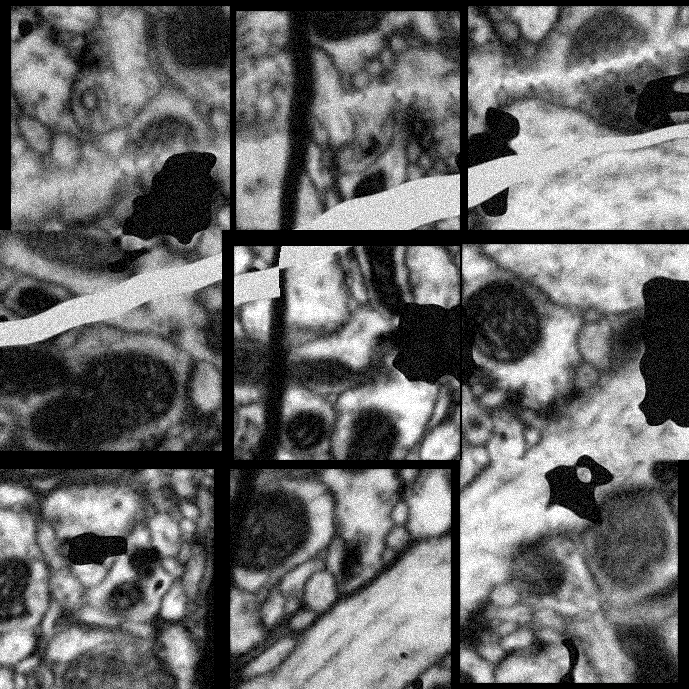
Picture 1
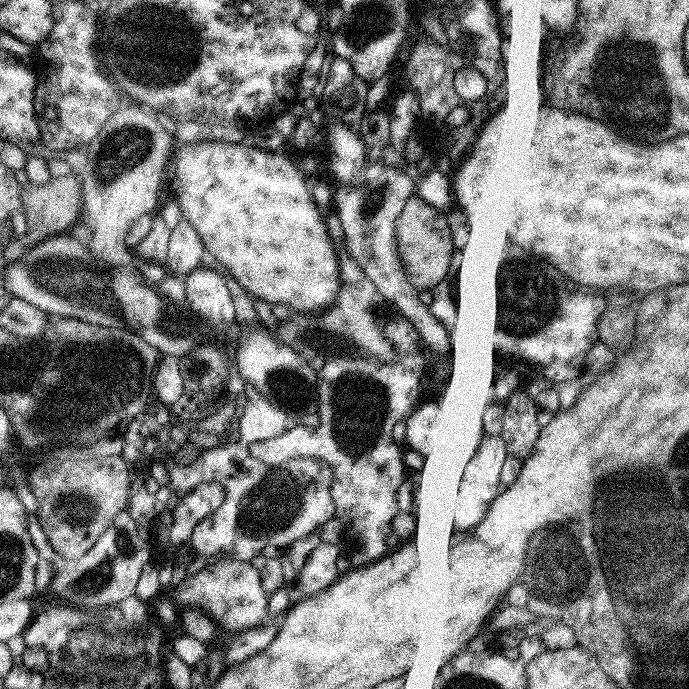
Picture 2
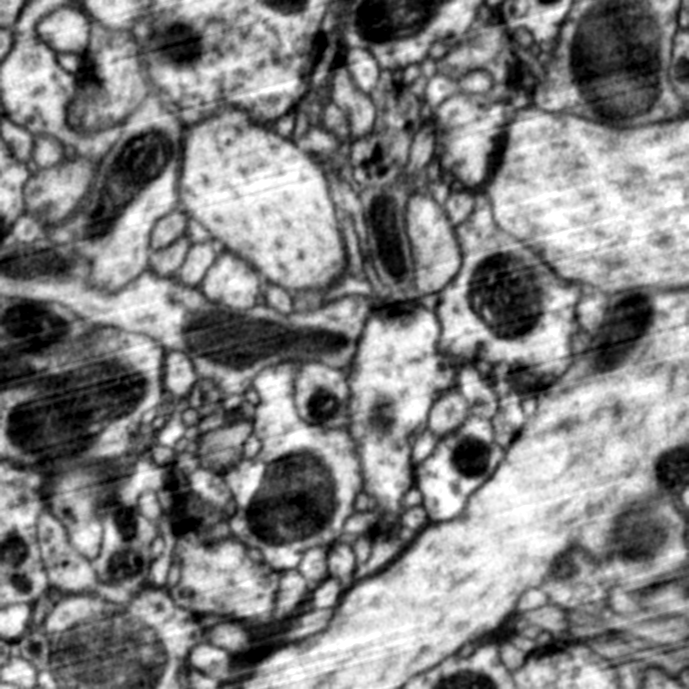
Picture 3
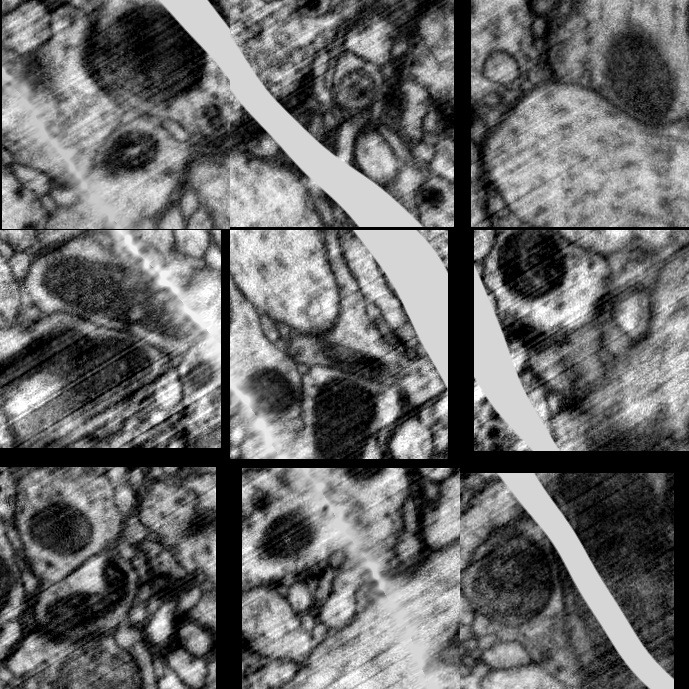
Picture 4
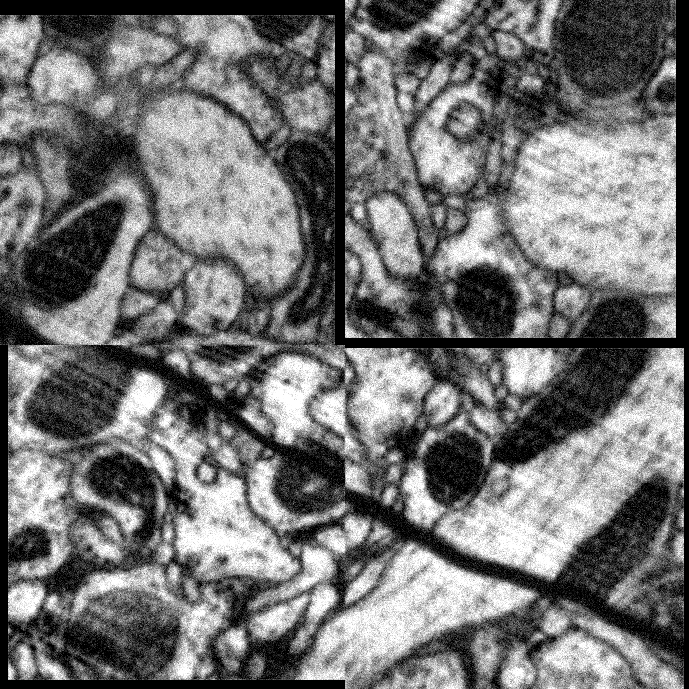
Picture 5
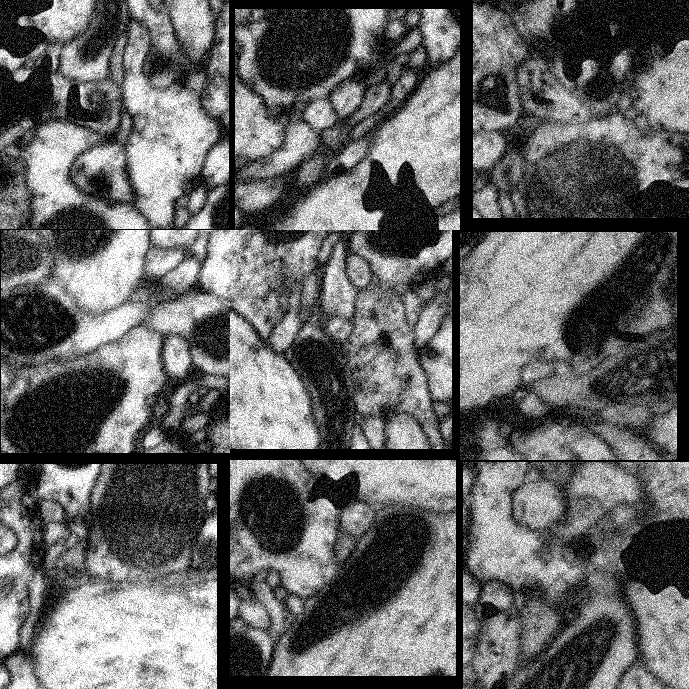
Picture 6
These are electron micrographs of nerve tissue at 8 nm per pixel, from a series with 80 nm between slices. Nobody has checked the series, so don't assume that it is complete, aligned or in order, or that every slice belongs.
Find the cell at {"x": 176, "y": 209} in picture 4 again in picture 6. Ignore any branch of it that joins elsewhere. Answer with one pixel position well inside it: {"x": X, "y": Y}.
{"x": 160, "y": 263}

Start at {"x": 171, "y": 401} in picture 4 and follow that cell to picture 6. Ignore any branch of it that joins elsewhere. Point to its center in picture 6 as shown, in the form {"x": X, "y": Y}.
{"x": 179, "y": 360}

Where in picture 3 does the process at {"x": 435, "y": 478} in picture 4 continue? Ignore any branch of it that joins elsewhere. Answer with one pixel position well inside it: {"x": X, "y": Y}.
{"x": 451, "y": 411}

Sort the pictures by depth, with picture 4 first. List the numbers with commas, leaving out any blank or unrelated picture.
4, 2, 1, 3, 6, 5

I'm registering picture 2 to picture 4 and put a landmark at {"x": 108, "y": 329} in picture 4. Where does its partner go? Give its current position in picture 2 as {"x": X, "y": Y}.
{"x": 107, "y": 327}

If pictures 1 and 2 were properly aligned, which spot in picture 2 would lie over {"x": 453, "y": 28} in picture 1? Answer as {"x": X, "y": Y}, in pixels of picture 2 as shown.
{"x": 467, "y": 25}

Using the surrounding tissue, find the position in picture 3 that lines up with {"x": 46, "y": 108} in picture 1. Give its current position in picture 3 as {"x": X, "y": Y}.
{"x": 36, "y": 123}

